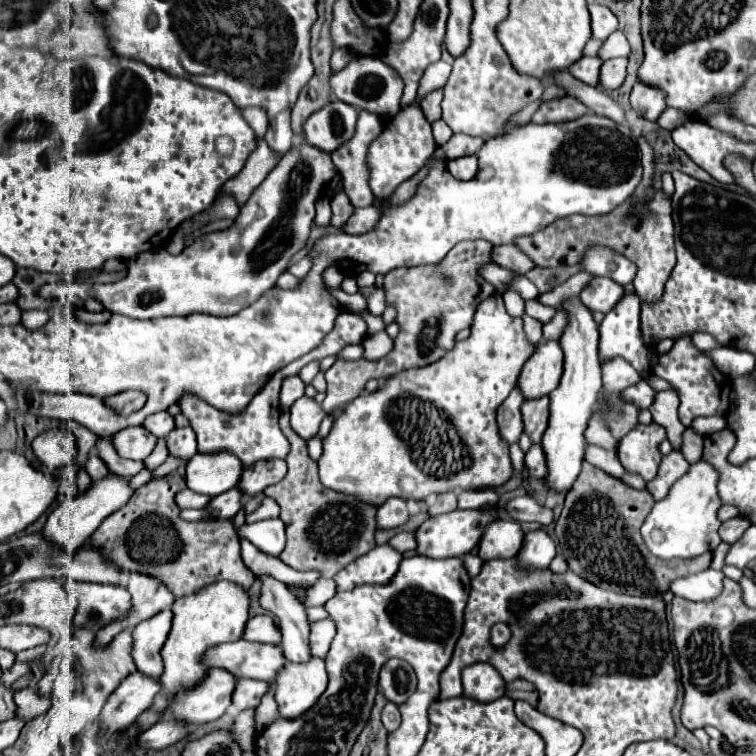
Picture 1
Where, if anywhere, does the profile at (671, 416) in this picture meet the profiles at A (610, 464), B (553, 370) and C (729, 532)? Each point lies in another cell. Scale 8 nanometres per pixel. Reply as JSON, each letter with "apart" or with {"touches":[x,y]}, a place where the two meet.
{"A":"apart","B":"apart","C":"apart"}

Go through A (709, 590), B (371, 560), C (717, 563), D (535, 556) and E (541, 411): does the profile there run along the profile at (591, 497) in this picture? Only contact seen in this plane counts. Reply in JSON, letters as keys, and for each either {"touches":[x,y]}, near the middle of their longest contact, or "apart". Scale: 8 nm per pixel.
{"A":{"touches":[688,575]},"B":"apart","C":{"touches":[711,560]},"D":{"touches":[556,543]},"E":"apart"}

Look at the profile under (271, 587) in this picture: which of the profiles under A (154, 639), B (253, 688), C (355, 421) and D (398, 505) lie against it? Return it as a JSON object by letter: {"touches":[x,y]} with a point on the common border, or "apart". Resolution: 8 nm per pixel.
{"A":"apart","B":"apart","C":"apart","D":"apart"}

